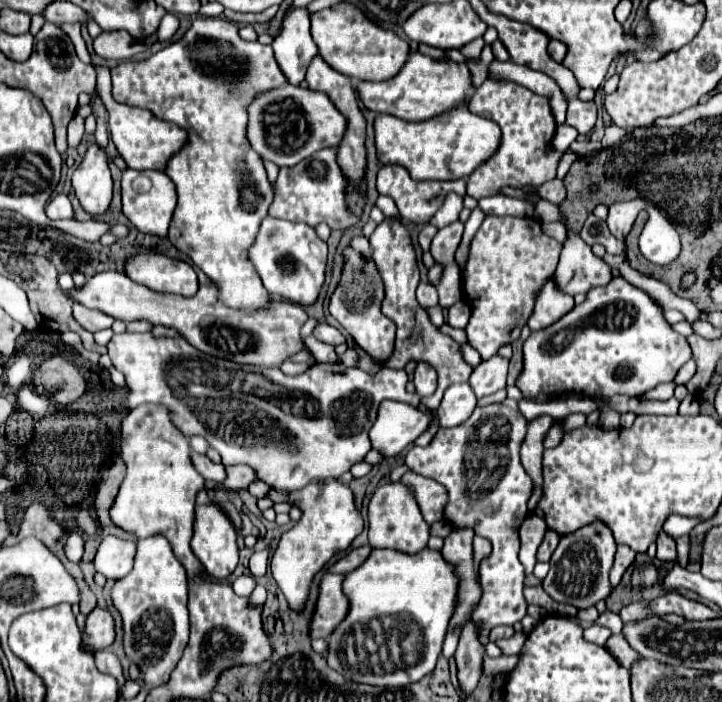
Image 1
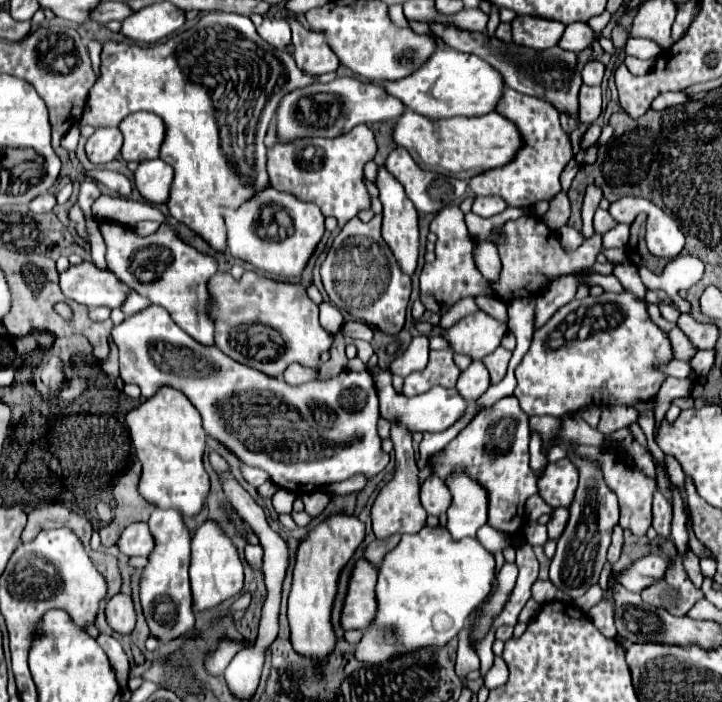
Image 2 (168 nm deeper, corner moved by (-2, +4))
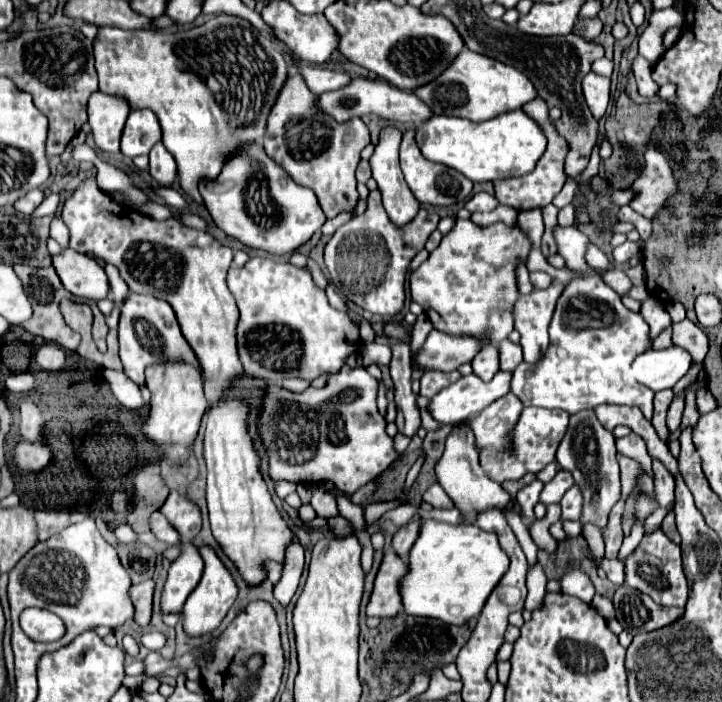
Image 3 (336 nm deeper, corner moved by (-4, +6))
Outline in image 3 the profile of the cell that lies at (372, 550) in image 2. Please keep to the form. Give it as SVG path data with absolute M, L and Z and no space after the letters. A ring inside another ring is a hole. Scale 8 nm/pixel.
M414 519L396 531L396 535L392 539L392 549L400 557L408 557L408 551L412 549L412 543L414 543L418 533L420 533L420 519Z

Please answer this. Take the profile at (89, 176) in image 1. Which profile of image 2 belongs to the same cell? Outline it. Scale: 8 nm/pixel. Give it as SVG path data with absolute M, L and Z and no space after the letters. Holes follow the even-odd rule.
M118 127L96 129L86 143L86 155L94 165L104 165L112 161L122 147L122 133Z

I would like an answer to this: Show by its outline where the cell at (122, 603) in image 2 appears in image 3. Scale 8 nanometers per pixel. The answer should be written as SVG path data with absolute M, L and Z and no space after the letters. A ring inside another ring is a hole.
M150 579L150 581L144 581L144 583L132 585L132 589L130 589L130 597L132 597L132 603L134 603L134 607L136 607L134 621L136 621L140 627L148 627L148 623L150 623L150 619L152 619L154 587L156 587L156 583Z

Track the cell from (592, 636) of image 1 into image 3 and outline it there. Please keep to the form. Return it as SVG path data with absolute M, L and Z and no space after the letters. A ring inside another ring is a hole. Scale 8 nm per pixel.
M596 595L594 601L592 601L592 607L604 617L604 619L610 619L614 617L614 607L612 607L612 601L608 597L602 597L602 595Z

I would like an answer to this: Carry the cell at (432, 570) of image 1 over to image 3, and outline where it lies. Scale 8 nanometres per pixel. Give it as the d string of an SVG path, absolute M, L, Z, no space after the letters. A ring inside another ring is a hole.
M422 519L422 531L410 551L408 575L400 581L400 595L404 601L404 609L408 615L436 617L444 623L464 625L468 619L480 615L488 595L498 585L502 575L508 571L508 567L510 567L510 559L500 547L496 533L482 531L476 525L450 525L450 523Z

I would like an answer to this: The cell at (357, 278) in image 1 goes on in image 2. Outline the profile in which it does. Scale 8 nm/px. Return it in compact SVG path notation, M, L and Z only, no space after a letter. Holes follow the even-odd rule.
M374 215L370 223L362 223L358 217L346 223L334 239L320 273L324 289L338 309L386 335L398 335L404 327L410 299L410 277L400 271L394 255L380 237L380 221L382 215Z

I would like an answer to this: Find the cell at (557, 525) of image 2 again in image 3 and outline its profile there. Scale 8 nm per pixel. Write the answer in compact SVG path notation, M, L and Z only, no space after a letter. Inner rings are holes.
M572 485L566 495L560 501L562 505L562 521L566 519L580 519L580 507L582 507L582 495L580 495L580 487Z

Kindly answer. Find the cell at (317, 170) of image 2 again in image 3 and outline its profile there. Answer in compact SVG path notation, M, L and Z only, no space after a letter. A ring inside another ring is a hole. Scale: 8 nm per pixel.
M300 73L288 75L268 115L264 147L298 185L310 187L316 193L326 217L336 217L342 211L352 211L358 201L354 171L360 151L370 143L370 133L360 117L348 119L348 123L336 123L336 119L312 111L312 103L316 103L316 93L308 89L304 77Z

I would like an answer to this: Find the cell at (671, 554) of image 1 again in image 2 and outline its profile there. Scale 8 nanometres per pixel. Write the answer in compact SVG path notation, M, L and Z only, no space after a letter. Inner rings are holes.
M656 491L652 527L660 537L670 537L670 523L672 523L672 505L660 495L660 491Z

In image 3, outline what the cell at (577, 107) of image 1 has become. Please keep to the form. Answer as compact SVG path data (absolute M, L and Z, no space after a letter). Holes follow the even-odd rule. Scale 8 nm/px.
M590 71L582 79L582 89L584 89L584 97L594 119L600 119L606 113L608 99L610 99L610 79L600 77L594 71Z

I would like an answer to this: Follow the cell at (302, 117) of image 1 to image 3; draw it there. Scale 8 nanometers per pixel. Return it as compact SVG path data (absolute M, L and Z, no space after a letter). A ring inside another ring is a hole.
M352 79L352 83L344 89L322 93L318 99L318 105L322 107L324 113L330 113L340 123L348 121L354 115L362 117L364 113L376 113L382 119L388 119L394 123L420 125L420 123L426 123L434 115L432 109L422 99L418 99L412 91L402 91L386 81L370 81L370 79Z

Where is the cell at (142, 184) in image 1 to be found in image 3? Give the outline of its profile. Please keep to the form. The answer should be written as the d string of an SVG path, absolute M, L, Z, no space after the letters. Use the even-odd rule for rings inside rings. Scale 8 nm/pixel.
M156 143L156 147L150 151L150 175L162 185L170 185L176 177L176 161L166 151L164 143Z

